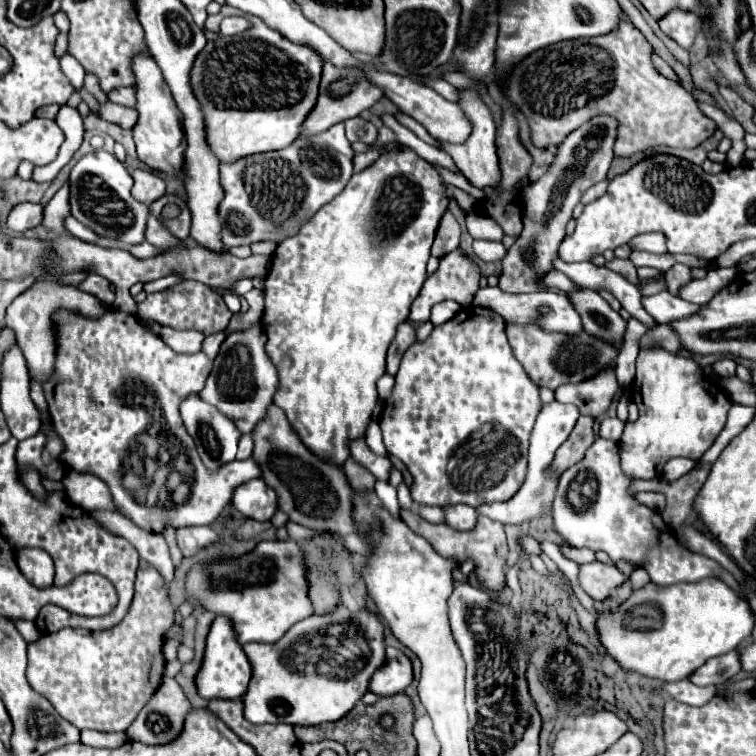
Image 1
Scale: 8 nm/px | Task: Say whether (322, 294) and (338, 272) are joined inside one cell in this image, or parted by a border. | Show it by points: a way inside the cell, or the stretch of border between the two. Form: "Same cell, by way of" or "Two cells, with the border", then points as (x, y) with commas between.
Same cell, by way of (322, 288)

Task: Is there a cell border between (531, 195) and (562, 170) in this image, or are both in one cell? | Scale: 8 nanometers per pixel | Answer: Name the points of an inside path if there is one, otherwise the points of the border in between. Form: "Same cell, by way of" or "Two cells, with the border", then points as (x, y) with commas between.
Same cell, by way of (547, 187)

